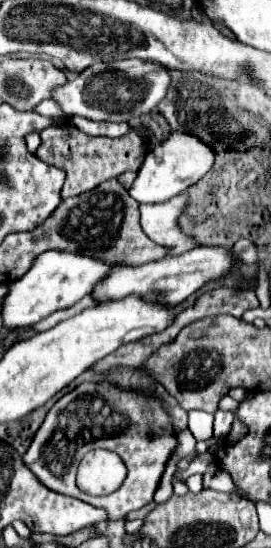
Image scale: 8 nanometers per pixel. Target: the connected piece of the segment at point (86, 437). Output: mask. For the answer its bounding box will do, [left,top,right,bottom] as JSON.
[23,381,177,521]

